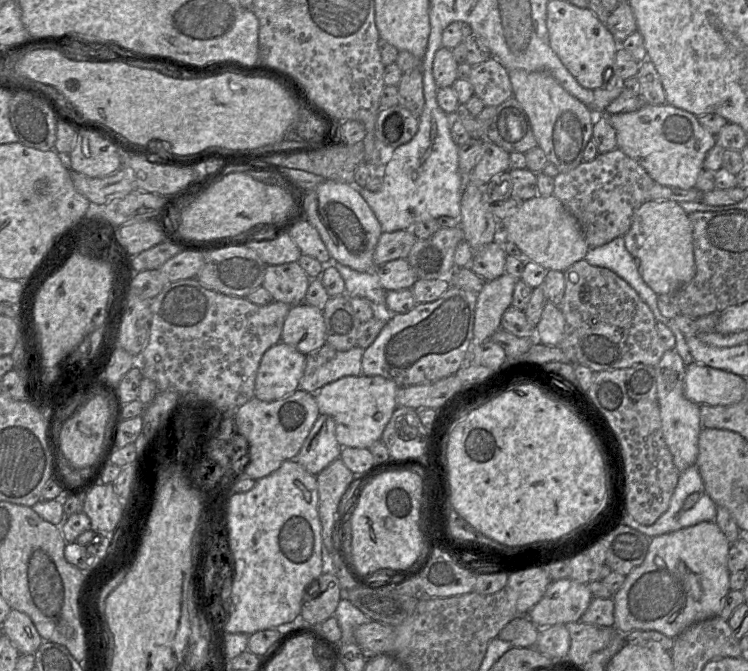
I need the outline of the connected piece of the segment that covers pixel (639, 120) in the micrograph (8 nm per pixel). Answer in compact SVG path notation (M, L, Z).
M665 103L662 105L645 104L633 112L605 116L616 131L617 148L641 165L654 182L684 190L695 187L697 177L703 170L705 156L716 144L716 138L701 126L694 114Z

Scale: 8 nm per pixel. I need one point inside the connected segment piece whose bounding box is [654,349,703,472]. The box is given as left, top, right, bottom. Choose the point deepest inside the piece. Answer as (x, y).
(681, 422)

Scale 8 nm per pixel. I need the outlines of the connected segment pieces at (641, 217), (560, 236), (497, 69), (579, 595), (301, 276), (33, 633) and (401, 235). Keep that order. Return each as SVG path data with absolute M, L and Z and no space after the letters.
M671 200L644 202L633 214L631 227L623 236L644 282L657 294L675 294L695 275L692 226L688 214Z
M537 195L532 199L523 201L516 213L500 223L500 236L503 236L508 241L516 244L530 261L541 265L548 271L564 272L574 263L584 259L590 250L578 221L554 195L547 197Z
M494 57L472 66L469 81L485 106L499 106L513 96L508 70Z
M571 578L551 581L541 600L524 616L538 628L580 621L593 599L587 584Z
M298 262L267 265L264 287L274 301L296 305L304 302L311 279Z
M17 610L10 611L1 627L20 654L35 654L44 641L30 617Z
M411 230L382 233L374 251L374 264L380 266L395 259L406 259L416 241Z

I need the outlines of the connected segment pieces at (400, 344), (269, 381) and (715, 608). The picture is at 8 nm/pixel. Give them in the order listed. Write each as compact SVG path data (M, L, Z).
M451 285L433 302L417 304L407 313L391 314L375 341L364 350L362 374L382 376L399 387L431 383L456 374L468 362L477 294Z
M279 342L265 351L256 374L254 397L271 402L299 389L306 355L293 346Z
M704 521L651 538L644 562L626 576L622 587L613 595L614 628L622 634L632 630L656 630L675 638L691 625L719 616L725 597L731 590L727 567L731 544L716 522Z

